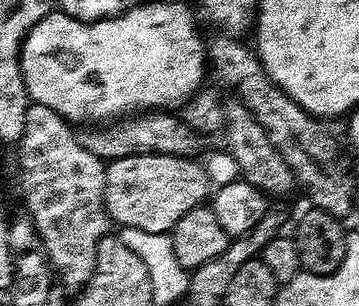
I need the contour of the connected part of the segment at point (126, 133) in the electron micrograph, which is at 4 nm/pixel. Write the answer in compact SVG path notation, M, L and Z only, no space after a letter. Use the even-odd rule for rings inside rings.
M145 113L140 117L129 117L124 121L114 122L104 129L81 129L76 132L77 140L79 145L83 145L83 149L95 153L95 157L102 161L122 159L128 155L200 156L202 132L196 131L194 127L188 127L176 114L169 114L173 113Z

